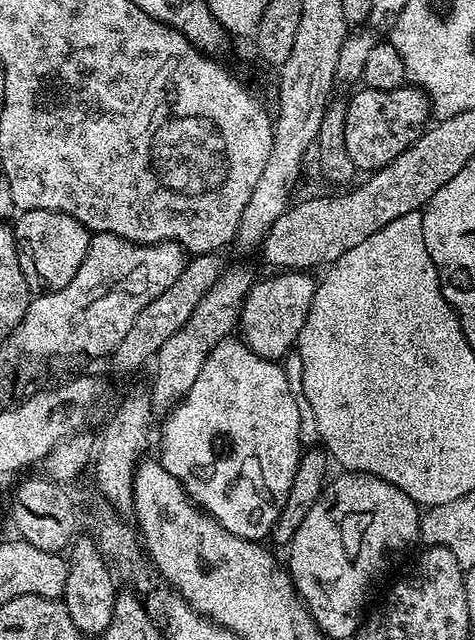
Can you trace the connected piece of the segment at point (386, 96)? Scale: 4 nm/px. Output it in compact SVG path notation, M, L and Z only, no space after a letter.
M403 86L391 92L368 87L363 87L361 91L356 93L346 104L344 146L347 148L348 158L351 159L355 169L362 171L363 168L363 173L369 174L377 172L388 162L392 162L405 148L414 143L420 129L427 123L425 120L431 119L432 109L429 100L426 99L425 92L413 86Z

